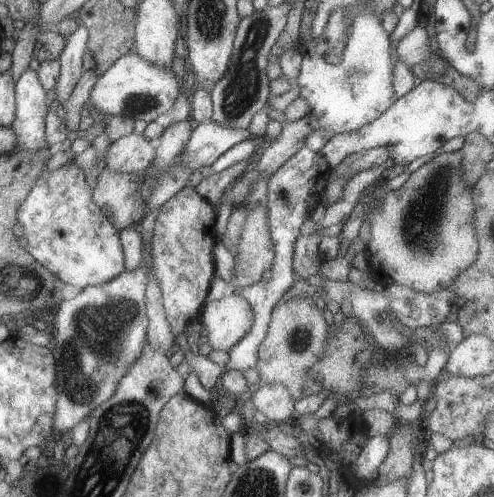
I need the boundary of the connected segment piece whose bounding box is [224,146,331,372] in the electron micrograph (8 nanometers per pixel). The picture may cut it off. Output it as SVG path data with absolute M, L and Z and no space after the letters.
M305 146L301 148L301 150L297 150L291 158L285 160L269 177L266 209L268 210L269 234L271 234L271 242L273 242L274 248L274 259L270 268L271 278L269 278L267 282L252 284L247 289L244 287L234 289L235 293L239 294L241 298L245 298L250 304L251 310L253 310L253 324L251 324L251 328L247 330L247 334L245 334L243 338L240 338L239 342L229 350L229 357L224 365L225 371L235 369L242 372L250 367L254 367L257 363L257 350L259 350L259 344L261 344L263 338L265 338L270 312L281 299L281 296L293 286L295 280L292 269L293 242L295 242L295 238L300 235L299 228L303 221L310 217L311 212L316 208L317 204L320 203L324 186L327 180L329 180L330 174L331 168L325 161L325 157L319 152L314 152Z

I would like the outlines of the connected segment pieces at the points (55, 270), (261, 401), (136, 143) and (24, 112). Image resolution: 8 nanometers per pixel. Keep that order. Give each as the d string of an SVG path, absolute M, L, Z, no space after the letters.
M67 162L56 170L43 169L15 216L27 240L25 250L65 285L80 290L98 285L124 271L123 250L118 231L93 202L83 169Z
M279 383L261 385L245 397L251 400L260 421L269 422L272 426L289 418L295 403L295 398L289 390Z
M133 132L110 143L102 165L109 168L109 172L139 173L150 166L155 156L154 147L154 143Z
M25 70L14 82L15 120L10 129L15 132L15 151L37 152L48 146L44 122L47 114L46 92L35 71Z

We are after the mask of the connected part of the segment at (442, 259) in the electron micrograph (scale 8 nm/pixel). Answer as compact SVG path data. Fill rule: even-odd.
M453 151L452 153L442 152L438 156L433 156L427 163L413 171L397 190L389 191L385 186L385 182L382 180L375 181L370 186L367 186L367 188L371 190L371 194L369 194L371 200L367 202L367 210L365 210L365 216L363 216L364 221L369 224L371 236L369 246L367 246L367 254L371 261L375 260L375 263L379 264L379 270L383 273L383 276L385 276L385 279L393 280L393 282L395 282L394 284L399 286L411 288L413 292L437 292L441 289L447 289L447 286L450 286L451 282L453 282L453 278L455 278L461 270L469 268L469 266L475 262L478 250L477 237L475 236L475 230L473 230L473 210L475 210L475 206L473 206L473 200L471 200L469 186L463 182L463 176L461 176L463 172L459 169L459 164L459 151Z

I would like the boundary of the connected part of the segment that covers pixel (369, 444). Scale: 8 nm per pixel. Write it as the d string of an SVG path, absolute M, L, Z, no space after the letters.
M385 436L367 437L363 448L355 458L355 472L363 479L371 481L376 468L389 452L389 441Z

